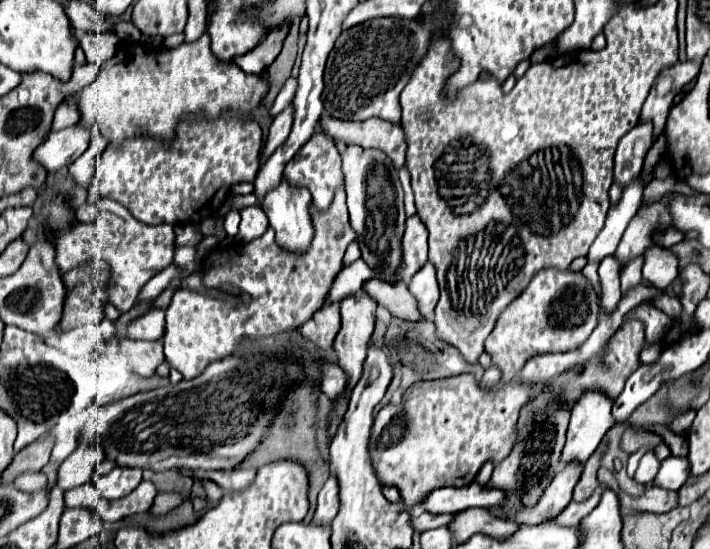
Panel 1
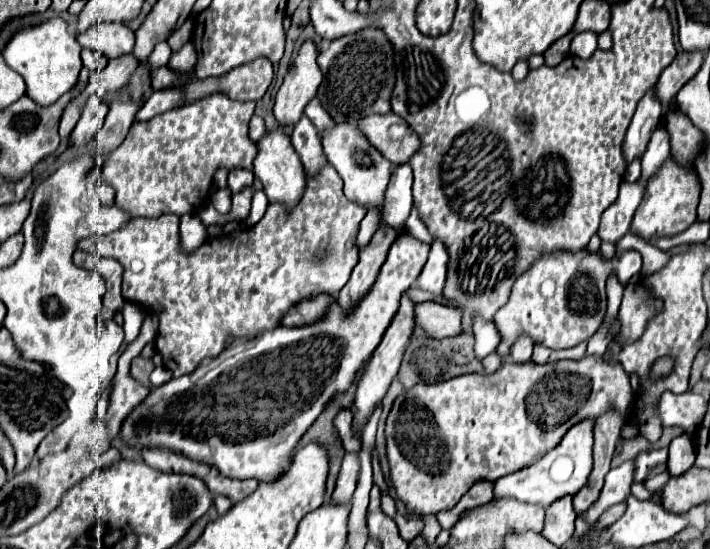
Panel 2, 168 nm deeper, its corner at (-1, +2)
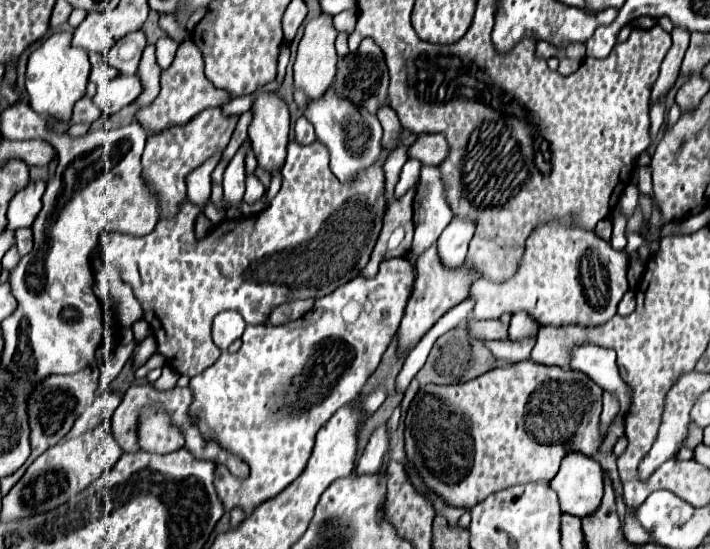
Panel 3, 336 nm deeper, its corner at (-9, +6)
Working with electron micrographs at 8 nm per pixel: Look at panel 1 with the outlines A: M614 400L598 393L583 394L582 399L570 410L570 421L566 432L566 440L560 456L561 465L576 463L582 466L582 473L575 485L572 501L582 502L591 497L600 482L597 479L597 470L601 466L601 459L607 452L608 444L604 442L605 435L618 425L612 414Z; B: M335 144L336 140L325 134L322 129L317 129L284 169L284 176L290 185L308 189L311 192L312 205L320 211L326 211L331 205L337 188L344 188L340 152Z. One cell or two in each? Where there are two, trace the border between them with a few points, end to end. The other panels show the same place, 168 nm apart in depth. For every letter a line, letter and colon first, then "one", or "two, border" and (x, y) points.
A: two, border (603, 441), (590, 455), (584, 466)
B: one

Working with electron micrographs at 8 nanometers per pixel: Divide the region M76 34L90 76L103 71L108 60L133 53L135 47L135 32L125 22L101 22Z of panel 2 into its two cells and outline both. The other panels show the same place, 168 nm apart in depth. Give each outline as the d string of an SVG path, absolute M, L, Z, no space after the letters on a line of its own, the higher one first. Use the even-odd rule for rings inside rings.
M101 22L76 34L81 47L94 49L108 60L133 53L135 47L135 32L125 22Z
M82 48L81 58L83 66L88 69L90 76L103 71L108 64L108 58L94 49Z

